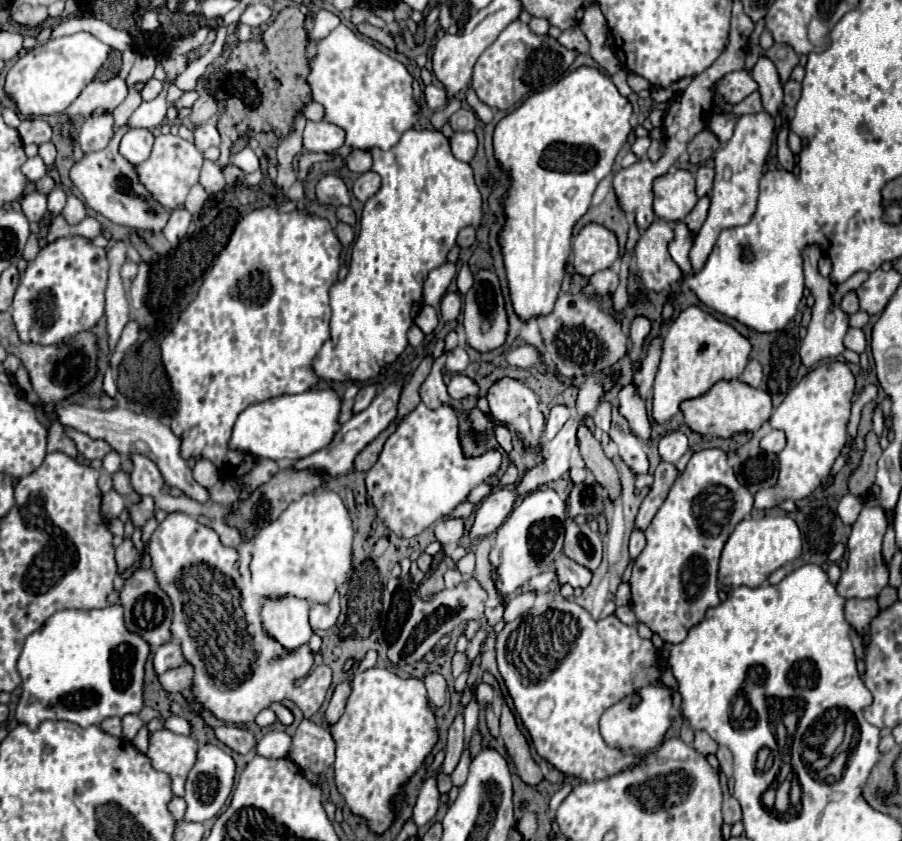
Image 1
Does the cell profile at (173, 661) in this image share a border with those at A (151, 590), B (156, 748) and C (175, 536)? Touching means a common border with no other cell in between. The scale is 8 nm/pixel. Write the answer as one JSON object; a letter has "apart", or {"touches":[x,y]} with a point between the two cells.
{"A":{"touches":[162,644]},"B":"apart","C":{"touches":[180,649]}}

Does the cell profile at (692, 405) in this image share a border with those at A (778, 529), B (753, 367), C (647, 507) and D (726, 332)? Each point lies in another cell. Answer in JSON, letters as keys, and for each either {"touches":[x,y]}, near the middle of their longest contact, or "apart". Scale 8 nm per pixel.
{"A":"apart","B":{"touches":[747,383]},"C":"apart","D":{"touches":[704,392]}}

